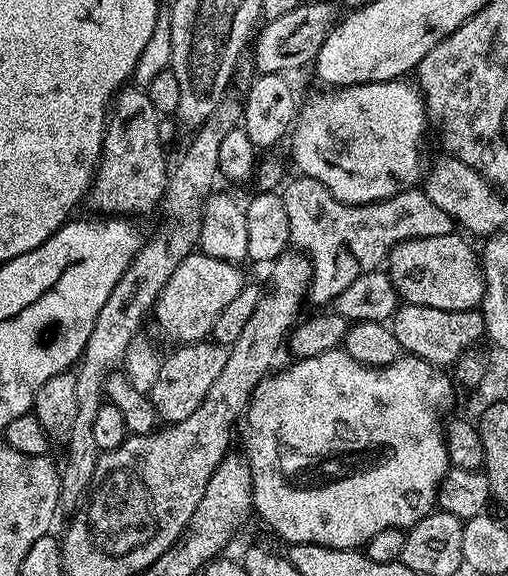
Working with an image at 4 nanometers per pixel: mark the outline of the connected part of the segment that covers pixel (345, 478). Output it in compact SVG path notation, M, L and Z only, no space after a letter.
M344 348L323 352L319 356L298 358L290 370L278 369L270 373L255 388L249 408L243 415L245 430L245 447L243 453L249 460L251 480L253 481L253 508L256 517L261 517L275 533L286 538L286 543L306 542L319 544L336 550L356 550L364 547L375 536L375 532L384 530L408 531L419 520L432 514L437 506L437 489L451 468L449 453L445 447L445 431L441 413L453 402L455 393L454 380L444 369L433 366L427 360L402 356L386 366L364 366L359 364Z

